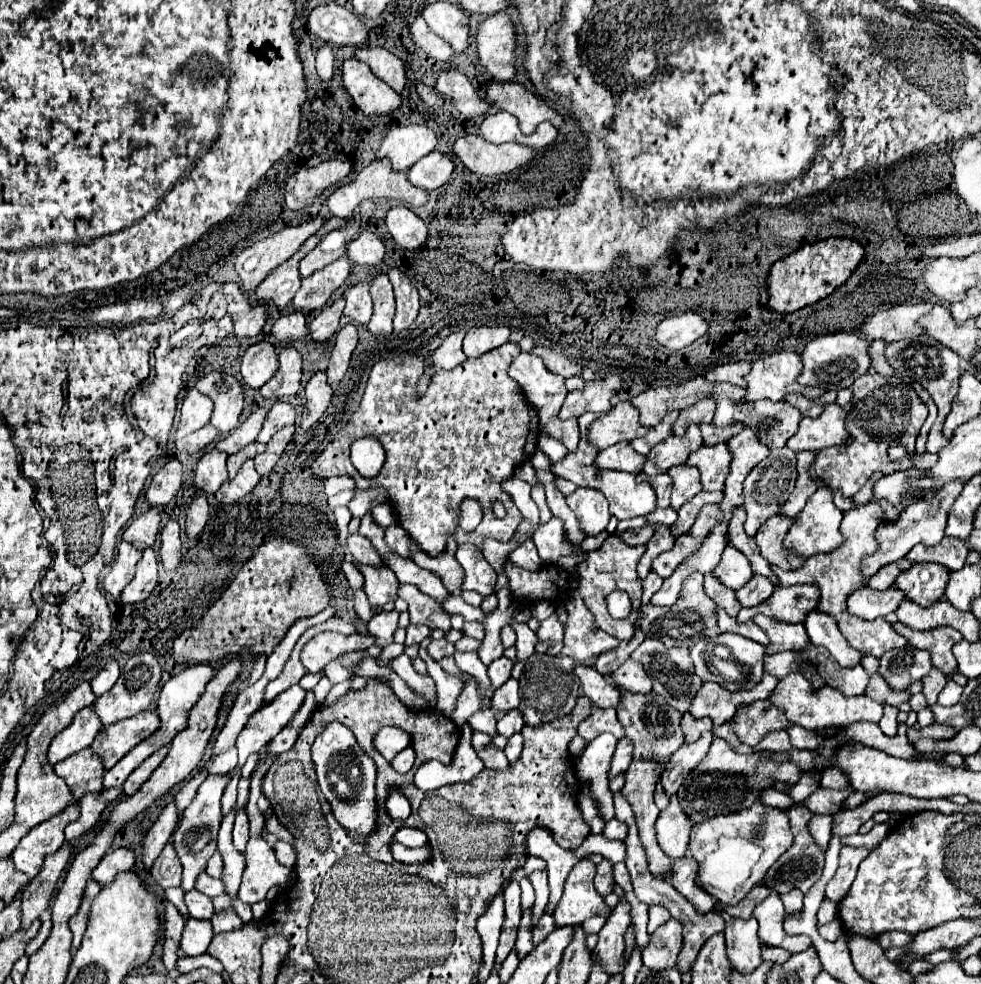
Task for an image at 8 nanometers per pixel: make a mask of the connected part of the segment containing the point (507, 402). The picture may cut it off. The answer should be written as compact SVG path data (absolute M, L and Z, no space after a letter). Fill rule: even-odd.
M504 343L482 357L464 361L452 371L438 371L422 397L416 395L416 383L430 359L402 355L378 361L368 377L366 401L360 401L358 411L346 429L342 429L342 437L328 443L324 453L314 461L314 469L326 479L330 473L352 475L360 481L358 487L382 485L390 493L398 523L430 557L446 549L448 535L454 535L458 545L470 541L470 535L458 527L458 507L466 497L480 501L484 507L484 519L476 527L476 533L498 537L500 531L502 535L504 531L514 531L512 527L518 523L502 519L498 525L490 505L500 501L508 509L506 515L516 513L512 497L502 489L502 481L510 479L516 465L530 461L536 453L538 413L526 405L516 381L508 377L508 369L518 353L520 345ZM362 433L374 433L386 451L386 463L374 479L362 479L350 463L350 445Z

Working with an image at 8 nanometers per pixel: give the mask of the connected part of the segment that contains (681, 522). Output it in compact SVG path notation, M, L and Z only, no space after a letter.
M700 491L696 497L686 501L686 505L682 505L682 509L678 511L676 523L670 525L670 533L674 533L674 537L680 537L682 533L686 533L686 529L690 529L690 525L694 523L694 519L696 519L696 515L698 515L702 505L706 505L706 503L720 503L720 501L722 501L722 493Z

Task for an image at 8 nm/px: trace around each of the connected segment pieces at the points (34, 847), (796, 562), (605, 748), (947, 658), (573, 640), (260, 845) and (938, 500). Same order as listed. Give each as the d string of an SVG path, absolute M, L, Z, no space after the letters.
M68 805L62 813L50 817L50 821L44 821L38 829L32 829L12 853L16 869L34 879L44 865L44 857L54 853L64 843L64 827L76 821L78 815L80 807Z
M774 515L756 533L756 543L760 547L762 557L770 565L776 565L776 567L780 567L784 571L794 571L804 563L802 557L794 557L792 553L786 553L786 549L782 545L790 525L792 525L792 521L786 521L784 517Z
M610 733L598 735L584 749L584 755L576 763L576 775L580 781L590 781L590 791L602 818L608 822L614 818L613 793L608 787L608 771L614 757L618 739Z
M894 623L896 631L904 635L916 649L924 649L932 653L932 665L940 669L946 677L958 671L956 657L952 655L952 647L964 637L954 627L936 627L932 631L914 631L902 623Z
M572 591L566 601L566 635L564 635L564 647L560 655L572 657L576 663L584 663L592 657L602 655L604 651L610 651L620 645L620 641L614 641L606 631L598 629L594 615L584 605L580 593Z
M254 799L248 801L248 817L250 817L250 841L246 845L246 871L242 877L238 899L254 905L262 899L266 899L266 893L272 885L286 887L292 881L292 871L278 865L274 857L274 849L260 837L260 831L264 827L264 817L258 811L258 805Z
M954 481L954 483L950 483L946 489L942 489L942 491L932 499L932 503L930 503L930 501L912 503L912 505L902 513L902 517L900 517L898 521L894 521L894 523L882 523L882 525L876 529L878 551L872 553L872 555L864 555L864 557L862 557L862 567L860 567L860 571L864 573L864 577L870 579L872 575L878 573L878 569L880 569L882 565L906 557L906 553L908 553L916 543L922 543L922 545L930 547L930 545L936 545L938 541L942 541L942 537L944 537L944 527L946 527L946 519L948 519L948 509L950 509L950 505L954 503L954 499L958 497L960 491L962 491L962 483L960 483L960 481Z

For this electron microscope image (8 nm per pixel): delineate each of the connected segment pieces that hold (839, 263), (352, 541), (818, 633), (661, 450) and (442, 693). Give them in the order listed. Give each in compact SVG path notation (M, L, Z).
M826 239L790 253L776 261L768 273L768 309L776 313L794 313L806 305L826 299L836 287L846 283L862 261L862 245L850 239Z
M360 533L348 535L346 545L348 545L348 551L350 551L350 555L354 557L356 563L370 565L370 567L388 567L384 557L376 551L376 547L366 537L362 537Z
M812 611L806 621L804 621L804 627L810 635L810 641L814 645L822 645L830 651L830 655L842 665L842 667L854 667L854 665L860 665L860 659L862 659L862 653L858 653L856 649L850 649L850 645L846 645L846 639L842 637L838 625L836 625L836 619L828 613L818 613L818 611Z
M690 425L682 437L670 435L668 439L656 443L652 451L646 455L644 473L646 475L658 475L666 473L672 465L686 463L686 457L702 447L702 437L698 425Z
M420 649L420 657L426 661L428 665L428 675L434 679L436 683L436 691L438 691L438 703L436 703L436 709L442 713L442 715L450 715L456 707L456 699L458 695L462 693L466 681L462 677L454 677L454 675L448 675L438 661L434 661L426 649Z

